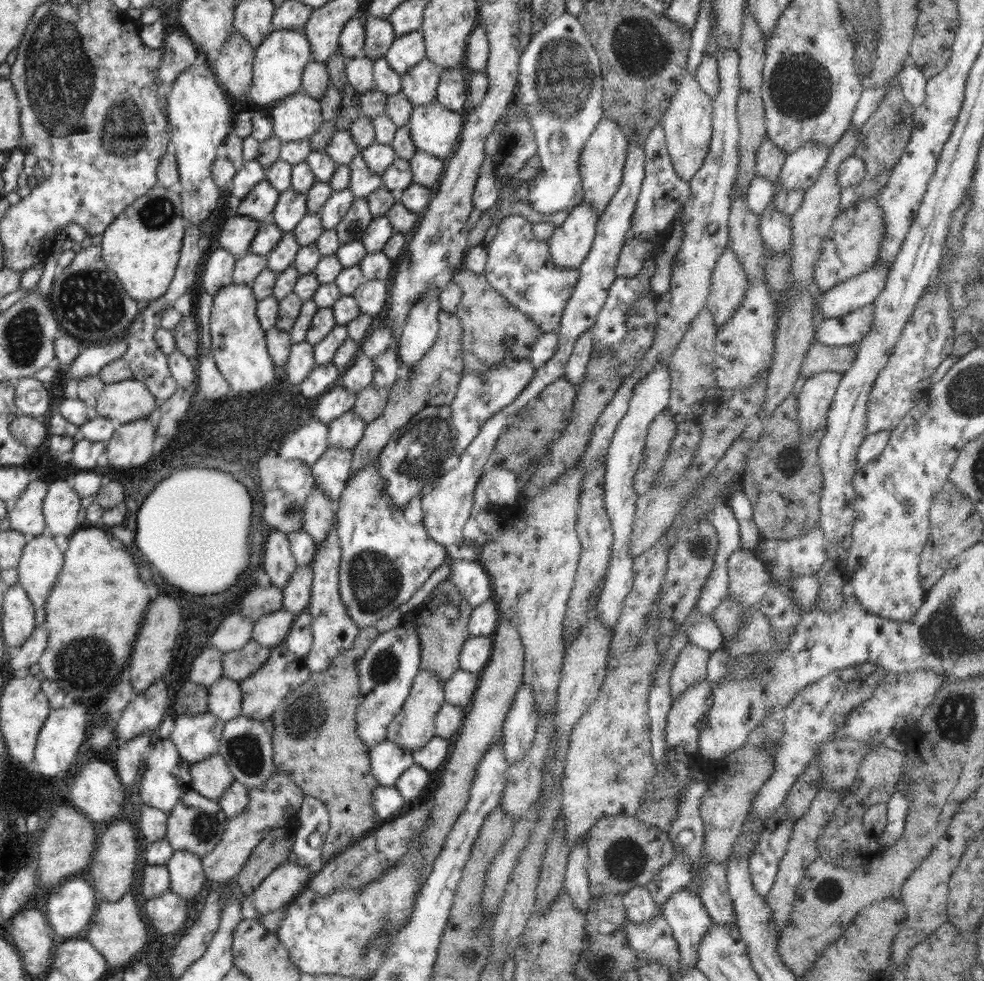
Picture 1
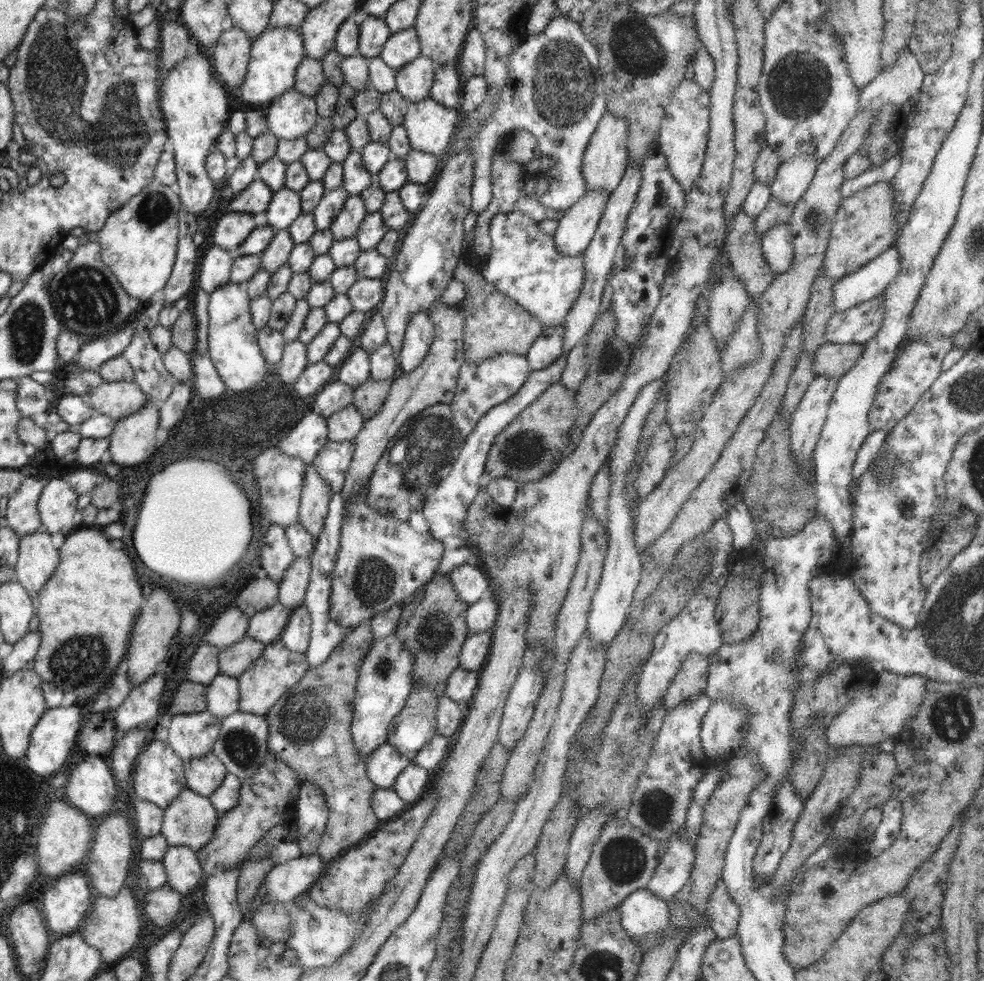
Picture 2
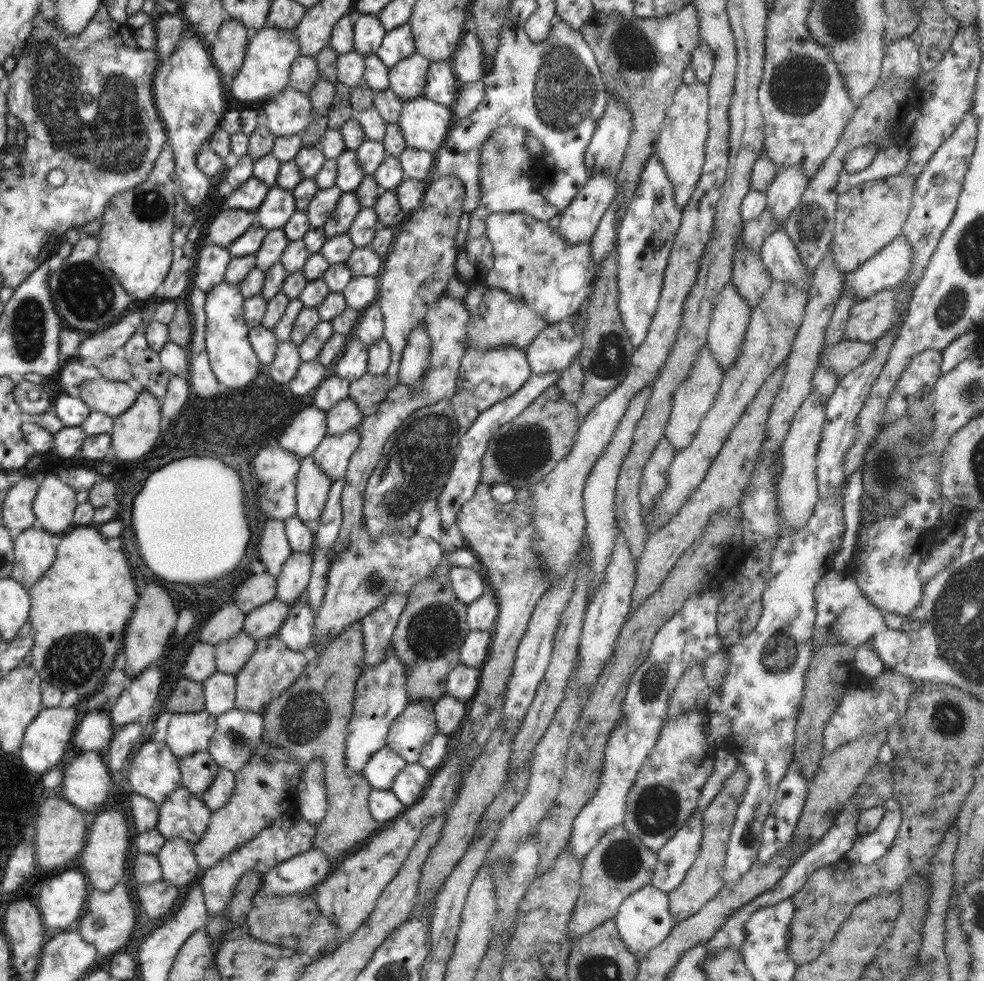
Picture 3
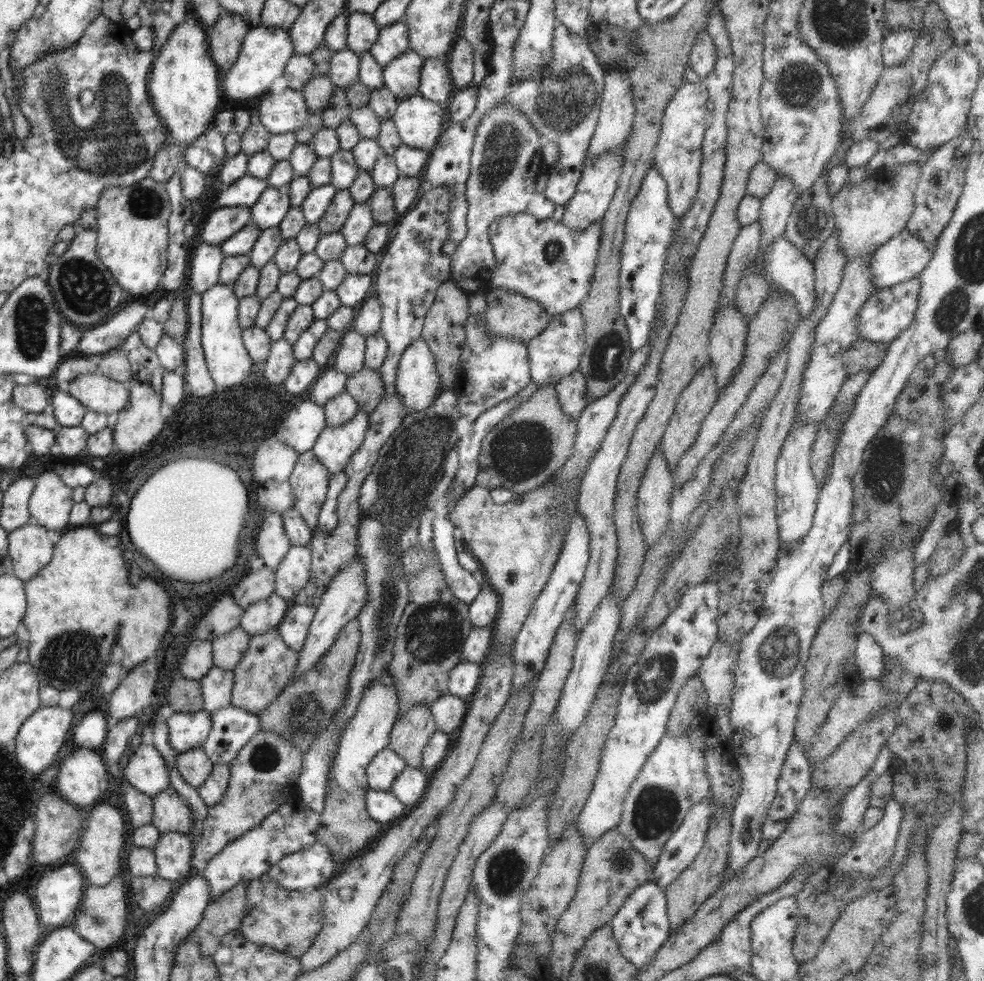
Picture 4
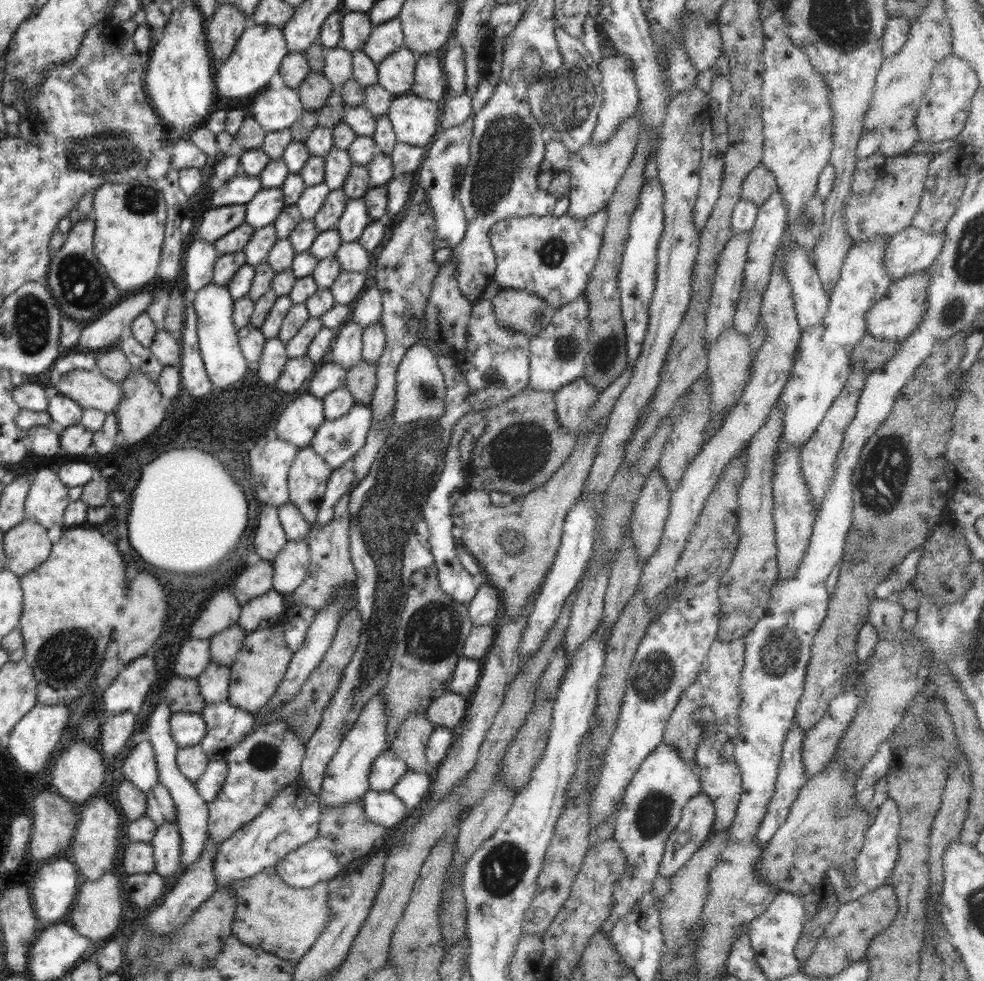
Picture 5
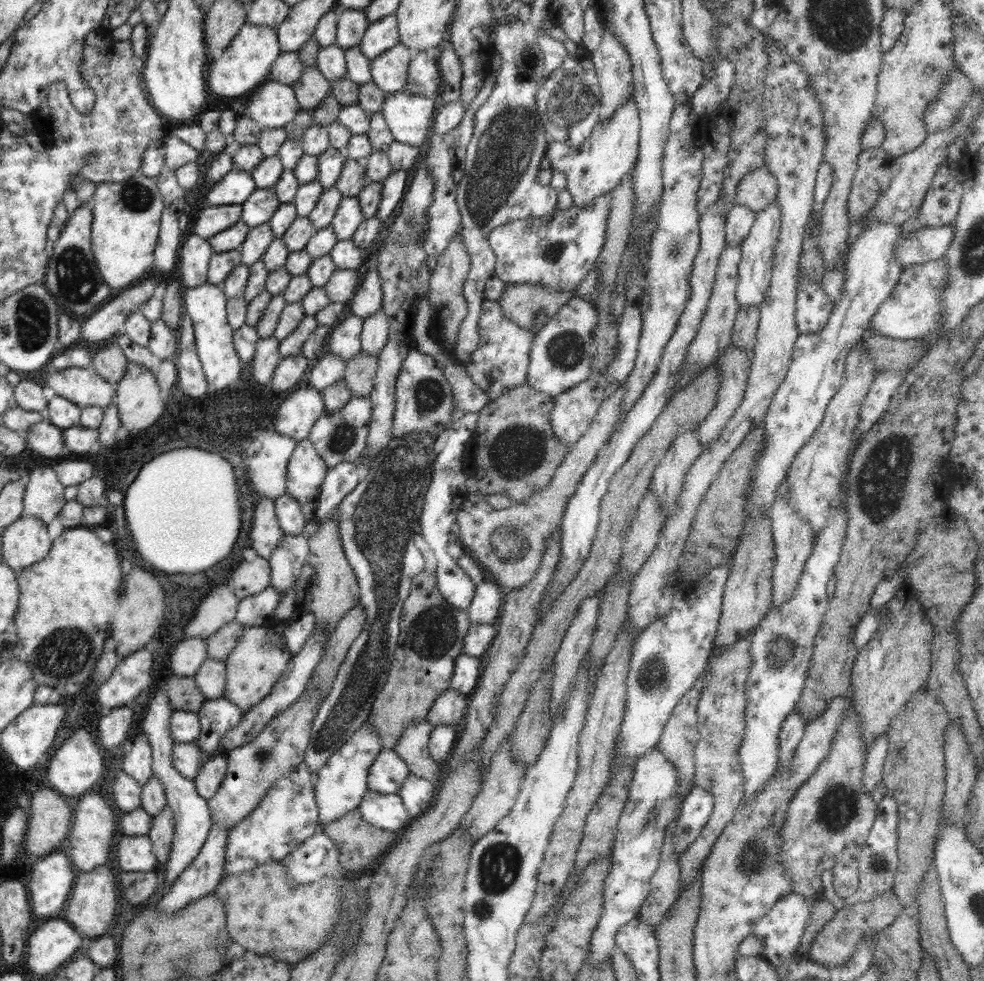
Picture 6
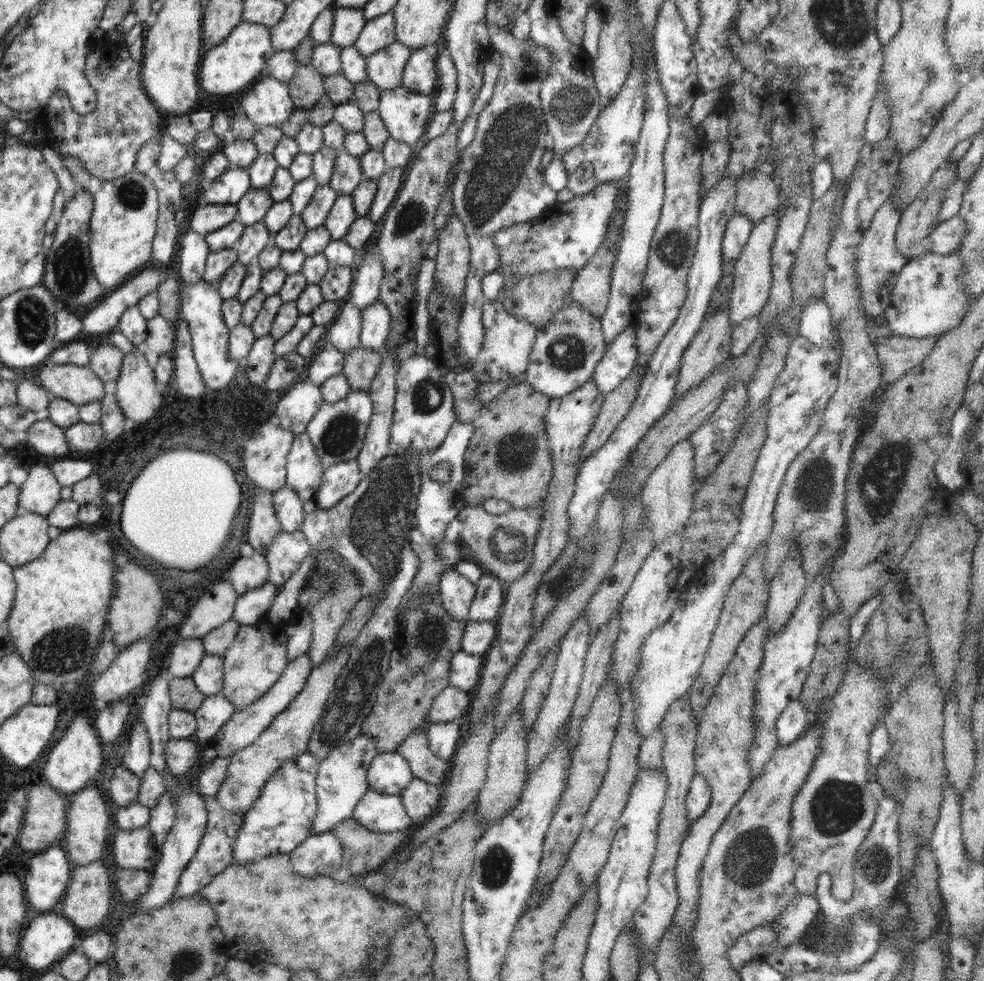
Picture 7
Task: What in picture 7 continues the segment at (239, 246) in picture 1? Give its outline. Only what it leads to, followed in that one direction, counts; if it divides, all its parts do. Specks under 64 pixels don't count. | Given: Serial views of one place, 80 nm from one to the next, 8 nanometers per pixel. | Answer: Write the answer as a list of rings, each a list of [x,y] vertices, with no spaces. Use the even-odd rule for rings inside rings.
[[[209,204],[196,208],[190,218],[190,230],[208,236],[210,232],[230,224],[238,218],[238,204]]]

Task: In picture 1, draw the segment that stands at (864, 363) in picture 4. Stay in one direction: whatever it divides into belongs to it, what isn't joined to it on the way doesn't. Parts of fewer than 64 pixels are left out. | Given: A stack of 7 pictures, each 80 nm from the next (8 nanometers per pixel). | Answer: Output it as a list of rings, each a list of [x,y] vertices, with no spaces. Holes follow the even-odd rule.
[[[814,343],[800,367],[800,376],[809,379],[819,372],[845,373],[856,360],[857,346],[830,347]]]

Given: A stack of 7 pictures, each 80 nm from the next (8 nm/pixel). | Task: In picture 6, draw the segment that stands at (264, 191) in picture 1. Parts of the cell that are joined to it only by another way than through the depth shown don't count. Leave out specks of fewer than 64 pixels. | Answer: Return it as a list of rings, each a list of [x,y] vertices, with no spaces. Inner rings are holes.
[[[237,168],[212,186],[206,200],[210,205],[243,204],[256,187],[251,173]]]

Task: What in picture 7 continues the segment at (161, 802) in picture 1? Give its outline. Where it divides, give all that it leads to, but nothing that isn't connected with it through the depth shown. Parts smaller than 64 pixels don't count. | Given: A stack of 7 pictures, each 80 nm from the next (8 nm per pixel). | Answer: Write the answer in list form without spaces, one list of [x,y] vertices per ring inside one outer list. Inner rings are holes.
[[[140,720],[132,726],[128,738],[128,751],[122,758],[122,765],[141,779],[150,768],[151,742]]]

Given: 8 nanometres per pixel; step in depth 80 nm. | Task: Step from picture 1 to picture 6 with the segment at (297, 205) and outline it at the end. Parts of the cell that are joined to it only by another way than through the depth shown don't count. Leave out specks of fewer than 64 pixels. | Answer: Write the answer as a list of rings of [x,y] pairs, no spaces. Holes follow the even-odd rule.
[[[256,187],[247,198],[248,200],[242,204],[241,221],[250,228],[270,222],[276,208],[282,204],[278,201],[273,187],[262,189]]]

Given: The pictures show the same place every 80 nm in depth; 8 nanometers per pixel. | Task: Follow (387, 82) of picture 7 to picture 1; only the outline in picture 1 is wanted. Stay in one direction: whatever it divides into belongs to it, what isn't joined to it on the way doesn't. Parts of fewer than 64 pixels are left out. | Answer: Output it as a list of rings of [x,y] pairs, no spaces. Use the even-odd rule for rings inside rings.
[[[427,58],[422,59],[401,75],[401,91],[416,106],[434,101],[443,69]]]

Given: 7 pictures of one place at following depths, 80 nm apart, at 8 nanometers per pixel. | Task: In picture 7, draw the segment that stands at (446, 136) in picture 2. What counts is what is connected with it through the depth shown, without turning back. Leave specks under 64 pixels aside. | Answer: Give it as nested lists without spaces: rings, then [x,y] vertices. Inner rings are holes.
[[[400,85],[392,90],[381,89],[379,107],[376,111],[382,117],[390,137],[418,147],[423,142],[427,124],[433,114],[432,103],[431,96],[412,92]]]

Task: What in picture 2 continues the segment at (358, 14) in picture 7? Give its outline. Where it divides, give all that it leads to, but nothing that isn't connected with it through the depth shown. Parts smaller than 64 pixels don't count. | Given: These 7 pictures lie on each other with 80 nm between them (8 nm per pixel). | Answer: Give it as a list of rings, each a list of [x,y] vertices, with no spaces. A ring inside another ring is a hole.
[[[372,15],[359,16],[359,45],[357,54],[371,59],[380,56],[389,35],[388,25],[381,18]]]

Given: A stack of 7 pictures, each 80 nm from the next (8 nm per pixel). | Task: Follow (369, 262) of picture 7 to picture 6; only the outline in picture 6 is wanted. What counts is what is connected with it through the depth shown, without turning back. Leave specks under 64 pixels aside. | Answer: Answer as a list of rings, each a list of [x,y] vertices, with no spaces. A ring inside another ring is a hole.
[[[369,269],[361,276],[360,284],[354,296],[348,303],[348,310],[360,318],[368,318],[378,312],[383,306],[383,293],[380,286],[380,276],[376,269]]]

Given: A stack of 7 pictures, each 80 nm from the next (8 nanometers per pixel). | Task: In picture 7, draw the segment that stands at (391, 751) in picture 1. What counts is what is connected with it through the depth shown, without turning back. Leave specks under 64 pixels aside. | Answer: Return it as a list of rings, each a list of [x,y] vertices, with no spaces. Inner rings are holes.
[[[396,752],[378,754],[367,770],[369,788],[382,794],[400,795],[413,777],[408,762]]]

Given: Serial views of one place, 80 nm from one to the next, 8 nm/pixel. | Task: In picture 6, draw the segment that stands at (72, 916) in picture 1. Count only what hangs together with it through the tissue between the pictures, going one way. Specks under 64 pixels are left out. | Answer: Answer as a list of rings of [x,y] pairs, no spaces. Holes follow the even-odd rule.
[[[57,850],[38,858],[28,884],[31,910],[36,921],[56,918],[68,900],[76,872],[69,858]]]

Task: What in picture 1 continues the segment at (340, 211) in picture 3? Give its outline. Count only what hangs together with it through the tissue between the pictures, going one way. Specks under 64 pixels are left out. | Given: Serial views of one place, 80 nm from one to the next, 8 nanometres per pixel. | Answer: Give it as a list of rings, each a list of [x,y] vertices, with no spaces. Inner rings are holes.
[[[354,197],[348,213],[340,218],[342,220],[334,228],[334,231],[338,233],[336,234],[338,241],[342,244],[361,242],[362,236],[366,234],[370,222],[372,222],[372,218],[368,202],[364,198]]]

